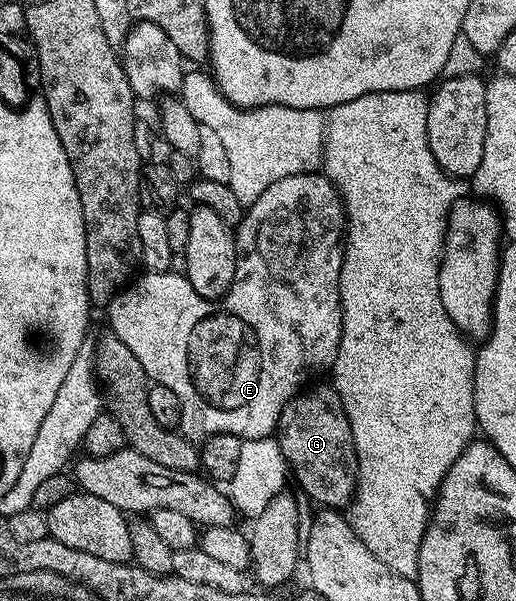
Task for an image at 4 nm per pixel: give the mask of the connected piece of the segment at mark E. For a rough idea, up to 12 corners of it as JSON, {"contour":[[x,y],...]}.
{"contour":[[325,172],[236,226],[219,300],[143,272],[112,333],[187,439],[271,436],[340,347]]}

